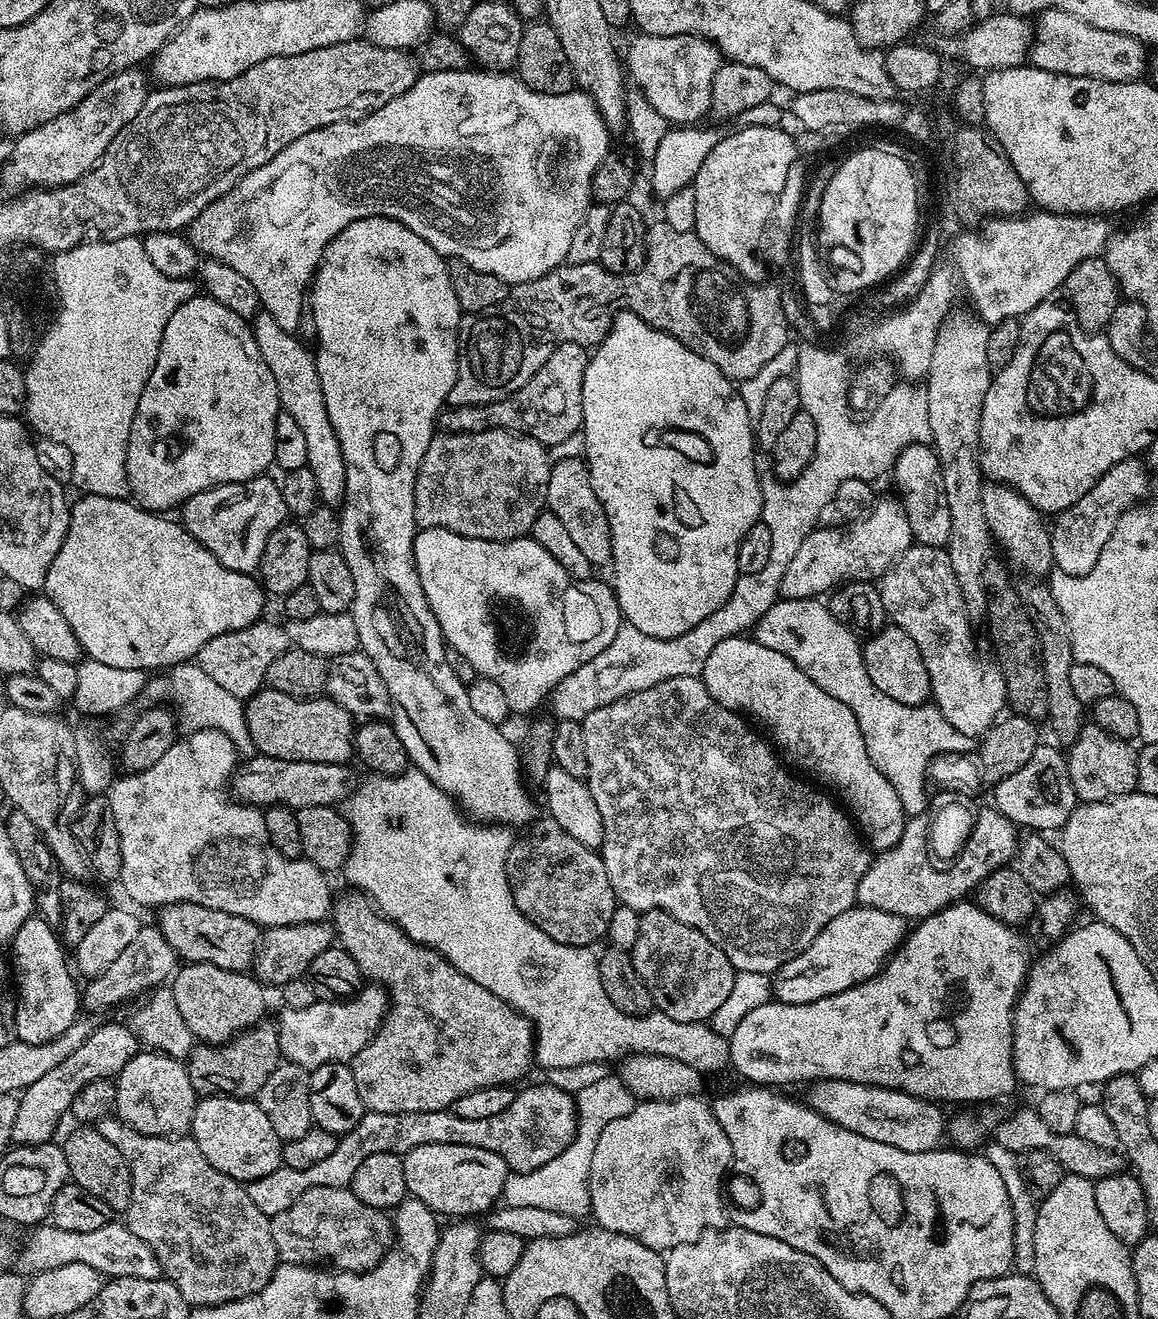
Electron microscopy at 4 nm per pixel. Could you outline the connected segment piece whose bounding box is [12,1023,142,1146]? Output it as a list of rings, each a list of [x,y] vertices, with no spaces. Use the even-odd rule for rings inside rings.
[[[99,1024],[93,1027],[92,1033],[66,1058],[58,1062],[54,1070],[48,1071],[43,1078],[38,1078],[29,1088],[19,1093],[18,1118],[14,1120],[12,1131],[12,1144],[16,1146],[31,1146],[34,1144],[45,1144],[53,1139],[56,1127],[60,1124],[63,1116],[69,1115],[74,1098],[86,1086],[94,1080],[115,1078],[134,1058],[137,1052],[141,1051],[142,1044],[137,1033],[124,1024]]]

